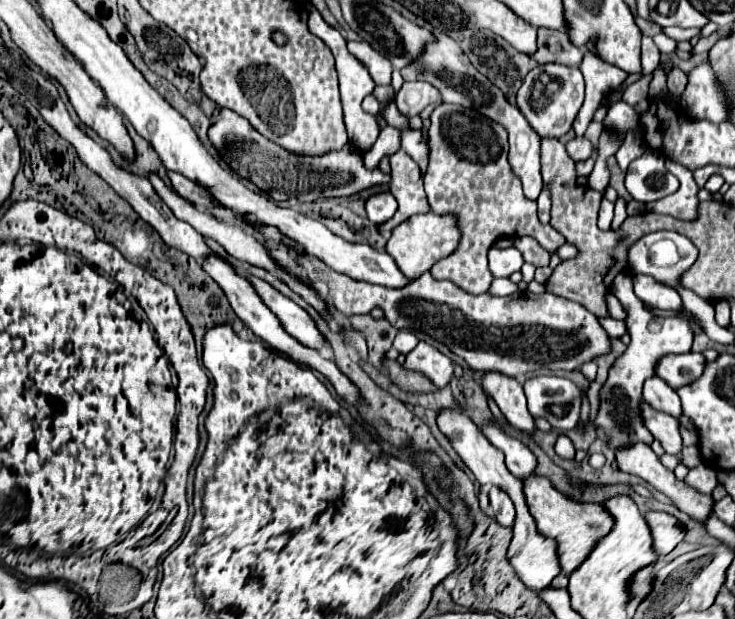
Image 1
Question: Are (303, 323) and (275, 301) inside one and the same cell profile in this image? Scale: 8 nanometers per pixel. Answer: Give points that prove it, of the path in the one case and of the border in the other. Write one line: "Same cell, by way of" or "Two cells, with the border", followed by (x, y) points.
Same cell, by way of (298, 322)

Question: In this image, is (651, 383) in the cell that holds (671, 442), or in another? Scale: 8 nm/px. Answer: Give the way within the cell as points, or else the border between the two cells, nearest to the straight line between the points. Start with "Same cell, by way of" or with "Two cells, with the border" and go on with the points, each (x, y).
Two cells, with the border (642, 401), (645, 401), (647, 404), (650, 404), (655, 410), (666, 412), (667, 414), (670, 414), (674, 417), (678, 417), (680, 419)

